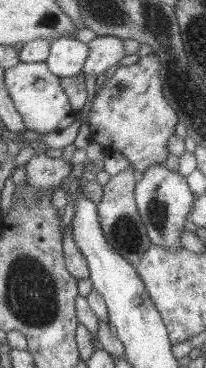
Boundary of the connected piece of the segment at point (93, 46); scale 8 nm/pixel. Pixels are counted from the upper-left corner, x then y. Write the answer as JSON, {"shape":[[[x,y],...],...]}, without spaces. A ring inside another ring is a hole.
{"shape":[[[96,36],[88,46],[88,59],[84,64],[83,72],[86,75],[105,73],[112,66],[120,63],[125,56],[123,39],[115,36]]]}

